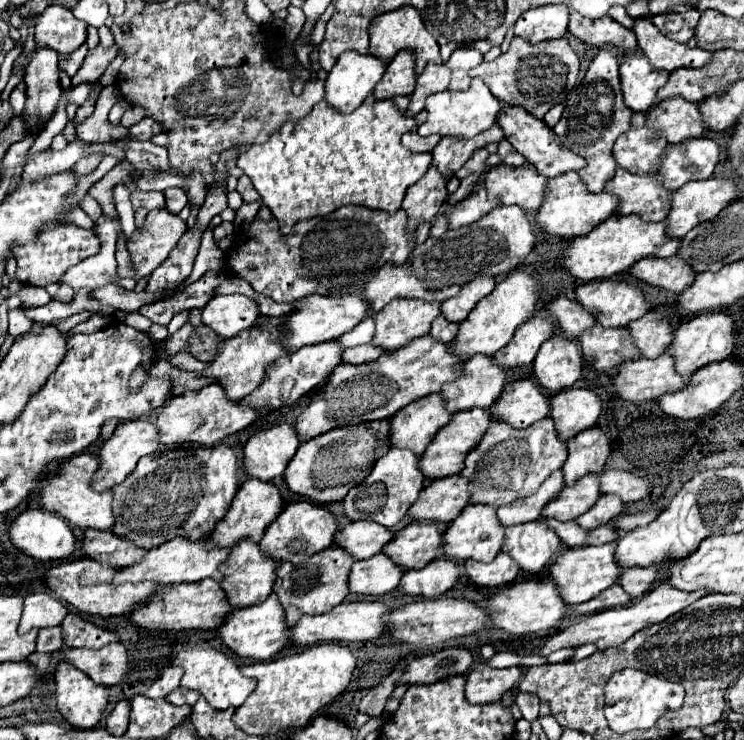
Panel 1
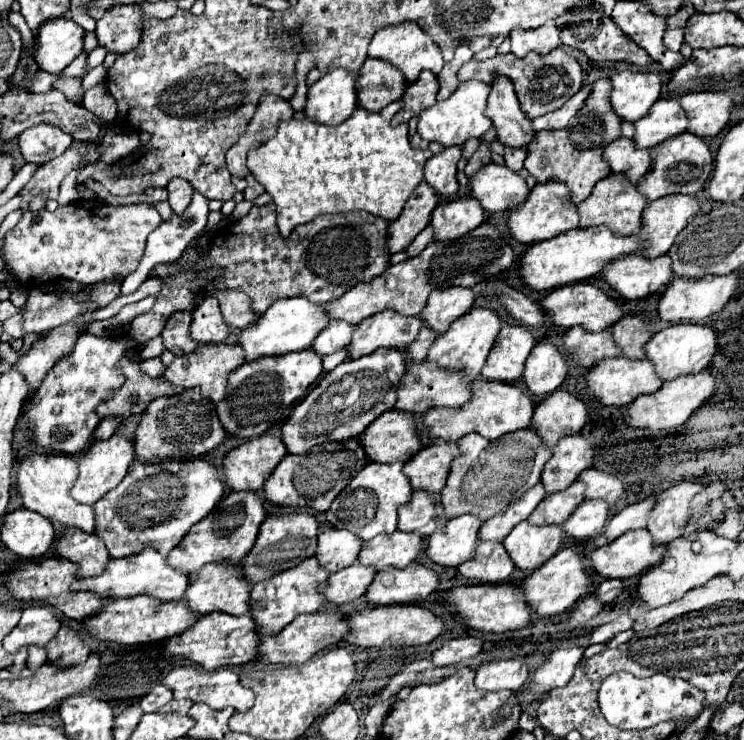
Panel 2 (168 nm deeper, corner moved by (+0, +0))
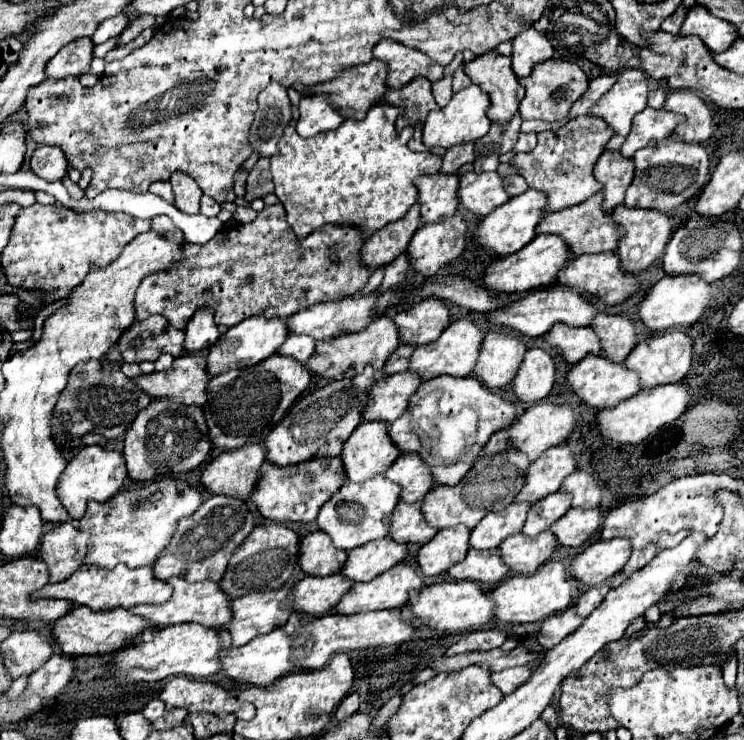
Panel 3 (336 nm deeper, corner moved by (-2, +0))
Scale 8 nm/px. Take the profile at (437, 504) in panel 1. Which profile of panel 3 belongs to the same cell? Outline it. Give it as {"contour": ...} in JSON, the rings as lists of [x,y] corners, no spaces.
{"contour":[[[399,501],[399,505],[391,515],[391,527],[389,527],[391,539],[399,543],[427,543],[435,533],[437,529],[427,525],[423,517],[421,501],[415,503]]]}

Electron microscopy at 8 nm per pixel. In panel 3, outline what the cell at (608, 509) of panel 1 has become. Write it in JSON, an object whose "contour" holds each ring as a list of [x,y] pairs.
{"contour":[[[569,509],[555,525],[551,525],[551,531],[555,533],[557,541],[567,547],[581,547],[587,543],[593,535],[599,533],[603,525],[603,513],[601,509]]]}

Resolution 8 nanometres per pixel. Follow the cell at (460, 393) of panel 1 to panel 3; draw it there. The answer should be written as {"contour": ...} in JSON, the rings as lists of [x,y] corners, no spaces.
{"contour":[[[409,369],[403,373],[395,373],[387,379],[377,381],[369,395],[371,395],[371,405],[363,413],[365,421],[395,421],[401,417],[409,405],[411,395],[417,393],[419,385],[423,379]]]}

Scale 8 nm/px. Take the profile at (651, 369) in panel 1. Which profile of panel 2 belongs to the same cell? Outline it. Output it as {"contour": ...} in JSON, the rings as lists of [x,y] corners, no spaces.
{"contour":[[[615,357],[615,359],[605,359],[595,363],[589,373],[587,373],[587,387],[591,393],[603,403],[603,405],[615,405],[615,407],[625,407],[631,405],[639,395],[655,393],[663,381],[653,373],[653,365],[645,359],[625,359],[625,357]]]}

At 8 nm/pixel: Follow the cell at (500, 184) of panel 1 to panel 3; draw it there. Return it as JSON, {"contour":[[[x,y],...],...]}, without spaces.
{"contour":[[[497,171],[459,175],[459,201],[479,217],[489,215],[509,199],[511,195],[505,191],[503,177]]]}

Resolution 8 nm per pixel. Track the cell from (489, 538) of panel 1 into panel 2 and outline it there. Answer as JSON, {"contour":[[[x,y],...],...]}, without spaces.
{"contour":[[[461,515],[451,519],[441,531],[433,533],[427,543],[427,557],[443,567],[457,567],[469,557],[473,557],[473,549],[479,543],[479,527],[481,521],[473,515]]]}

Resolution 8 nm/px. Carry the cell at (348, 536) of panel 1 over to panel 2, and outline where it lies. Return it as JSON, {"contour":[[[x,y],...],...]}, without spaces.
{"contour":[[[323,529],[319,531],[319,545],[315,557],[323,569],[335,573],[339,569],[357,563],[361,551],[361,539],[353,537],[347,529]]]}

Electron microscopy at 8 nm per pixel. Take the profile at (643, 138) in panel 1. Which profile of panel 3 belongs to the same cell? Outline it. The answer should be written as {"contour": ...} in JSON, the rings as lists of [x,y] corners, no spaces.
{"contour":[[[605,151],[595,165],[595,179],[603,183],[603,209],[611,211],[623,203],[625,191],[633,181],[633,157],[621,157],[619,151]]]}

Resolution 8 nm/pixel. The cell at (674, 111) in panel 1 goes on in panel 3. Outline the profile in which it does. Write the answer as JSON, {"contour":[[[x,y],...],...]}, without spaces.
{"contour":[[[643,109],[643,113],[635,115],[633,129],[621,147],[623,157],[631,157],[637,149],[647,147],[651,141],[667,139],[675,131],[675,125],[679,125],[679,121],[683,121],[683,117],[667,109]]]}

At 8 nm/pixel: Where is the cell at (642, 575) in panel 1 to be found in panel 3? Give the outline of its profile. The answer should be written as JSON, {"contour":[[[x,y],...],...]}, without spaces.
{"contour":[[[591,587],[589,591],[585,591],[585,593],[579,597],[579,601],[577,601],[577,613],[579,613],[581,617],[587,617],[591,611],[595,611],[595,609],[601,605],[603,597],[605,597],[603,591],[599,591],[597,587]]]}

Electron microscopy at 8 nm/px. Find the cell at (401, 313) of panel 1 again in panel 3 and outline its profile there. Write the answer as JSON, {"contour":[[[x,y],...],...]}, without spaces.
{"contour":[[[379,317],[375,323],[371,323],[367,329],[357,331],[357,333],[341,333],[337,337],[327,337],[327,341],[317,343],[317,353],[307,361],[307,369],[311,373],[325,377],[325,379],[343,379],[343,377],[353,377],[365,369],[365,365],[371,365],[375,369],[381,369],[389,355],[399,347],[399,329],[393,323],[391,317]]]}

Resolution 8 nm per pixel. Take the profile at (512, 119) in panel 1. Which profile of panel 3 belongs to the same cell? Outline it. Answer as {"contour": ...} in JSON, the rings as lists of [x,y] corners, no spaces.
{"contour":[[[497,51],[479,55],[475,61],[465,63],[465,73],[489,93],[491,123],[507,125],[523,99],[523,87],[511,69],[511,57],[503,57]]]}

